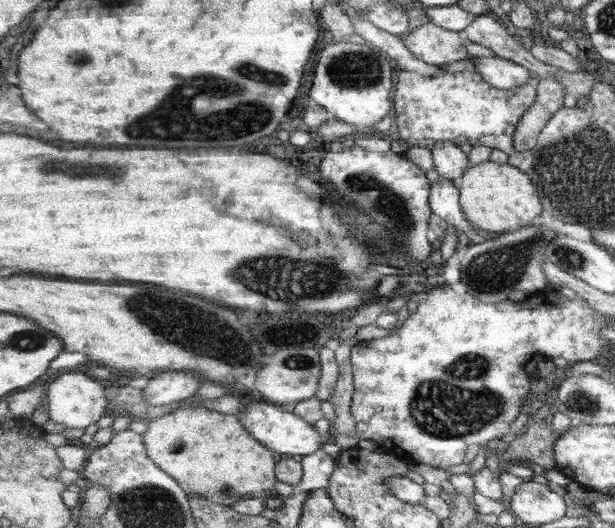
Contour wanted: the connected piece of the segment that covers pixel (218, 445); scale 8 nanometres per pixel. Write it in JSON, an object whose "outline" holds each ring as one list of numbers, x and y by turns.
{"outline":[[201,406,164,410,149,420,148,430,143,435,148,456,164,469,164,472,168,472,179,483,183,483,191,492,204,496,214,503,232,507,233,503,238,503,244,498,266,496,279,481,276,476,276,465,280,455,256,440,245,428,238,413,224,415]]}

